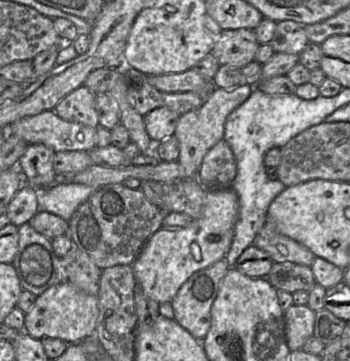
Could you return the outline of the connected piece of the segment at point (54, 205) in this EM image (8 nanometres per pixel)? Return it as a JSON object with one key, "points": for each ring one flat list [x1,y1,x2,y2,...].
{"points":[[55,182,49,188,38,190,39,208,69,221,77,207,96,189,85,184]]}

